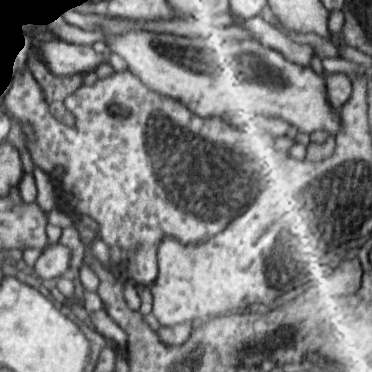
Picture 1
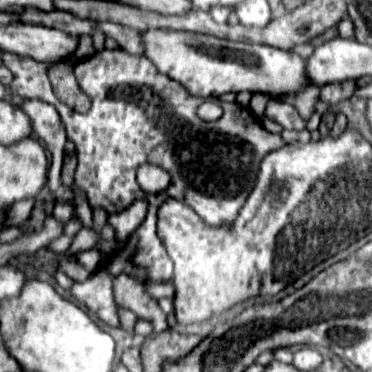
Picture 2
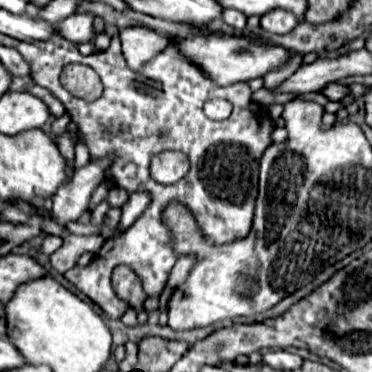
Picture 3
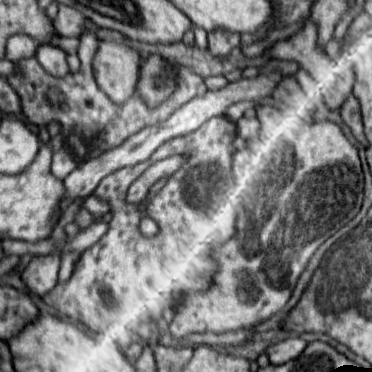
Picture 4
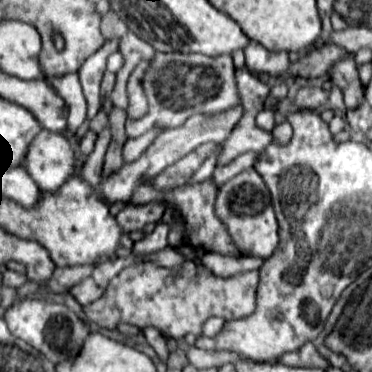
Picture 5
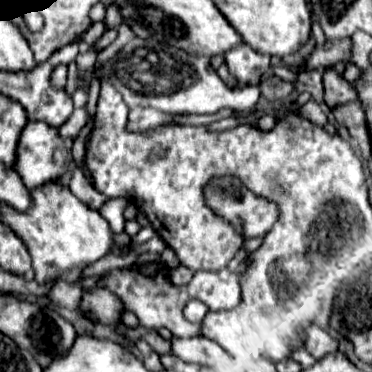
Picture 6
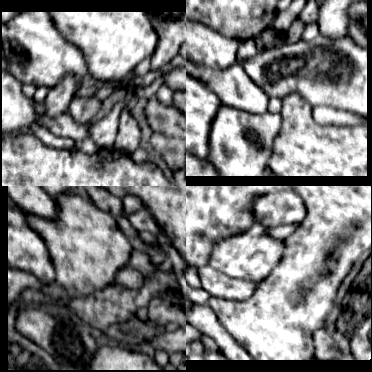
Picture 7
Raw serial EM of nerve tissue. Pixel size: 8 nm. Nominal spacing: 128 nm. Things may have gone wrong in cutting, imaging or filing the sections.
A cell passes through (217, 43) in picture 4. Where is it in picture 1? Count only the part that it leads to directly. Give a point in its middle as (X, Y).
(248, 1)

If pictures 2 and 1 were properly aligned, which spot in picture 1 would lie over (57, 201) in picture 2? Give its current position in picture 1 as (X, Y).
(49, 209)

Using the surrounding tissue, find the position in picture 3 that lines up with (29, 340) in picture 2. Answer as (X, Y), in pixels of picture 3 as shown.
(19, 324)

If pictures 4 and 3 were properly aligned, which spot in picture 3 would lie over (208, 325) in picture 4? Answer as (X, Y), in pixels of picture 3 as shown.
(200, 323)

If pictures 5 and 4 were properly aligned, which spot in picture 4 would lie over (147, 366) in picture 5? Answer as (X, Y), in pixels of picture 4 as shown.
(121, 344)

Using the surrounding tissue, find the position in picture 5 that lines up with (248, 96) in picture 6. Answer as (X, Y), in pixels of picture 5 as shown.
(272, 104)

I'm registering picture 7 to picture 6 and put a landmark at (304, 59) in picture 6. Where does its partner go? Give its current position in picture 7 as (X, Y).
(126, 75)

